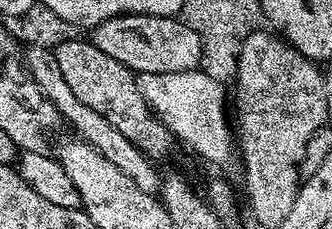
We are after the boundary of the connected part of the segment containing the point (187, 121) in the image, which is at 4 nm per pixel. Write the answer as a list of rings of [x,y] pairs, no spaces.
[[[201,69],[181,73],[145,73],[137,82],[143,99],[159,116],[172,136],[187,147],[192,147],[207,163],[223,163],[227,159],[227,138],[233,131],[227,128],[229,99],[223,96],[224,84],[209,77]]]

